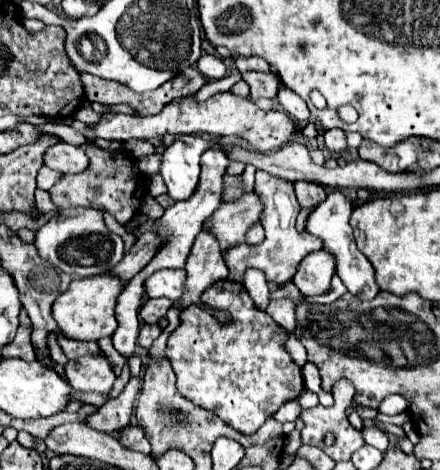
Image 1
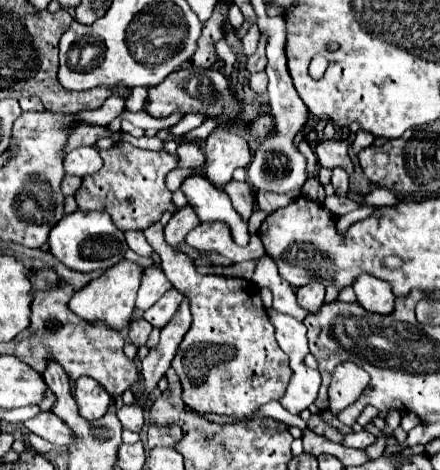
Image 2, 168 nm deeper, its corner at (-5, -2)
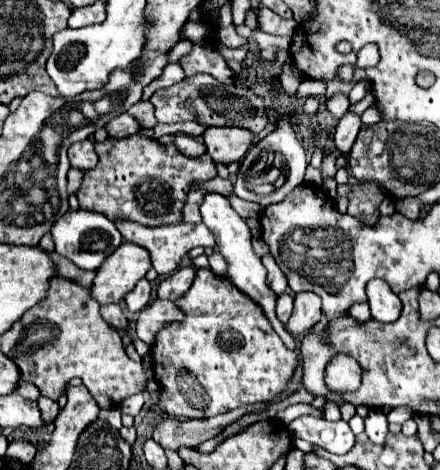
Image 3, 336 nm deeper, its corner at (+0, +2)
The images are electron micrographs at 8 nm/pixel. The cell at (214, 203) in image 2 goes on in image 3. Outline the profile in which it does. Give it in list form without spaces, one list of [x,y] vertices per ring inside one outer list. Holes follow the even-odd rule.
[[[210,193],[204,197],[204,203],[200,207],[200,213],[202,213],[202,223],[212,231],[214,239],[216,239],[216,247],[218,251],[222,253],[222,257],[226,259],[228,263],[228,269],[226,269],[226,277],[246,295],[250,295],[250,299],[254,299],[254,303],[258,303],[262,307],[262,311],[266,313],[269,321],[272,323],[274,330],[278,333],[284,344],[292,350],[297,348],[296,340],[288,331],[285,330],[284,324],[276,316],[276,299],[278,295],[268,287],[266,283],[266,269],[260,261],[260,257],[254,253],[252,249],[252,235],[250,235],[250,229],[246,225],[246,221],[230,207],[230,201],[219,193]]]

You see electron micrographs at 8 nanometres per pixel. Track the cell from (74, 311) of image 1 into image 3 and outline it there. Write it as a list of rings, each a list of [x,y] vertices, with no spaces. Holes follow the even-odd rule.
[[[124,241],[96,271],[90,295],[100,305],[118,303],[148,273],[150,267],[150,253],[136,243]]]

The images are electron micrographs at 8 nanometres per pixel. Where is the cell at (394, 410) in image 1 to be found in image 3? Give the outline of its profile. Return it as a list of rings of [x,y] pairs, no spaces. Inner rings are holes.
[[[372,407],[368,411],[368,415],[364,417],[364,425],[366,425],[366,435],[374,443],[384,443],[386,433],[388,433],[388,421],[386,421],[386,415],[382,413],[382,409]]]

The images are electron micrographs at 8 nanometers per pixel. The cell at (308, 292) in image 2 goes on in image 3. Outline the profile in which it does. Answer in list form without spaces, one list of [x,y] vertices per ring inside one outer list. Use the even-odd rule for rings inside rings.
[[[296,293],[294,295],[294,313],[286,323],[290,335],[306,335],[322,317],[322,303],[314,293]]]

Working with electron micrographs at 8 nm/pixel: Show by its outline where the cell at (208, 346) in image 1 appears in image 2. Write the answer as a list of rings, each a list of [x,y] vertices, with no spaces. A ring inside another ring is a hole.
[[[161,221],[147,227],[145,237],[147,237],[147,243],[153,247],[153,251],[159,253],[163,263],[161,265],[163,273],[169,277],[175,289],[187,295],[191,301],[193,325],[189,333],[183,337],[179,351],[171,363],[171,367],[175,369],[183,385],[183,401],[197,413],[219,413],[219,415],[229,415],[235,419],[249,419],[265,403],[281,399],[281,395],[287,391],[287,383],[291,381],[293,371],[289,367],[287,355],[281,351],[281,347],[275,341],[275,329],[271,327],[271,321],[267,319],[267,309],[263,307],[257,285],[253,281],[239,279],[239,277],[199,275],[197,269],[191,265],[193,263],[191,257],[171,249],[163,241]]]

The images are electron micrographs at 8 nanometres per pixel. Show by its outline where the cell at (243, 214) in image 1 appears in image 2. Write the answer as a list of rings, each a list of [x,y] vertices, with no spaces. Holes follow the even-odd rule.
[[[211,221],[201,223],[185,237],[185,241],[197,251],[217,251],[235,263],[259,257],[259,255],[253,255],[251,251],[241,249],[231,239],[231,231],[227,231],[227,223],[211,223]]]

